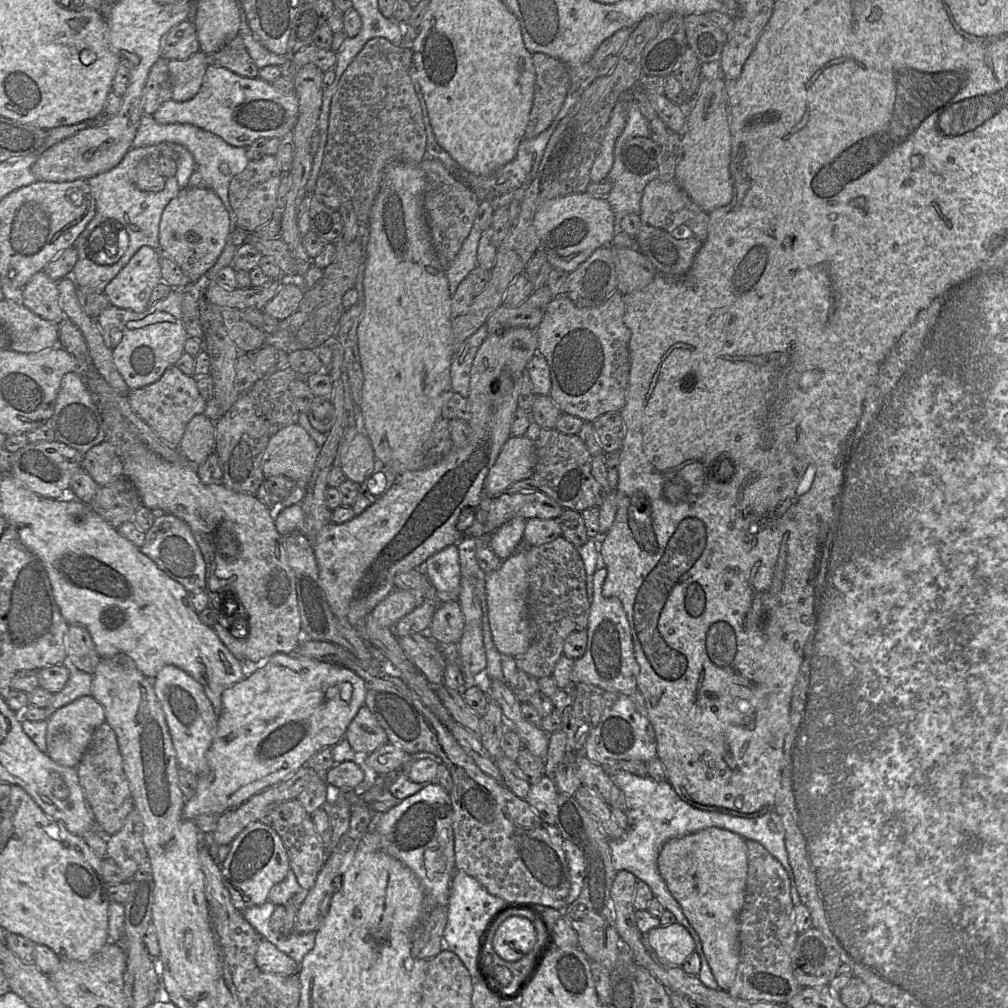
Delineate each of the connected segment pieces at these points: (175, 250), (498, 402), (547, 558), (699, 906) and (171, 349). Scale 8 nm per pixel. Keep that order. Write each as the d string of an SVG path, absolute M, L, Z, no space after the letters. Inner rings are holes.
M185 187L167 204L159 223L159 251L171 258L190 279L191 283L202 278L215 264L228 240L229 215L219 197L210 188Z
M519 327L508 329L500 333L488 334L475 355L470 371L470 390L467 397L470 409L470 419L467 421L467 425L469 427L469 438L467 444L462 448L451 448L441 457L438 462L430 467L415 471L406 471L402 474L399 474L396 481L385 493L385 495L381 497L376 503L368 507L360 515L355 516L353 519L343 524L330 523L324 526L317 534L315 543L313 545L313 550L319 570L319 581L325 593L327 602L332 612L336 616L346 619L352 626L355 627L360 619L370 614L378 605L378 603L380 603L389 593L395 590L394 578L397 574L408 572L413 569L418 569L429 557L449 545L457 544L463 538L463 532L468 527L470 527L475 520L475 513L471 514L471 512L478 508L483 497L484 480L489 470L494 465L503 445L508 440L508 438L511 437L511 425L513 422L513 416L516 409L518 408L517 391L515 385L520 379L522 379L522 374L527 366L527 363L536 353L538 353L537 347L537 334L536 330L533 329Z
M560 536L552 542L528 547L527 574L529 593L528 615L531 623L531 644L528 650L514 657L517 668L537 679L552 676L562 656L566 638L573 632L588 627L590 601L587 597L586 572L575 546Z
M718 827L672 838L660 850L658 870L699 935L703 953L720 989L728 991L735 980L740 958L738 916L746 895L746 840Z
M172 289L165 298L142 312L109 305L96 318L104 344L110 350L113 363L130 390L158 380L184 353L184 343L189 336L182 321L183 296L183 290Z

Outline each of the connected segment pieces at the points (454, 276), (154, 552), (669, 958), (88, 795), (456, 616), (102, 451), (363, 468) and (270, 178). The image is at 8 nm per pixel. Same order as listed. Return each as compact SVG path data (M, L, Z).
M473 226L452 264L446 271L449 291L453 295L459 284L478 266L477 250L481 231Z
M156 513L153 525L145 532L144 544L139 548L170 578L180 583L188 592L205 589L206 562L190 527L180 518L167 513Z
M679 923L651 929L645 937L660 962L670 967L682 967L696 949L694 939Z
M106 721L95 730L90 744L77 766L77 774L79 784L99 830L106 837L117 833L123 827L134 804L129 782L124 773L117 736Z
M449 600L438 605L428 636L438 644L458 644L465 629L465 619L457 600Z
M106 440L84 453L81 464L100 487L122 477L123 461Z
M351 428L340 445L339 467L348 480L363 483L374 470L375 457L367 435L362 430Z
M264 156L249 161L245 169L232 178L228 199L236 216L237 226L251 233L272 219L282 174L275 156Z

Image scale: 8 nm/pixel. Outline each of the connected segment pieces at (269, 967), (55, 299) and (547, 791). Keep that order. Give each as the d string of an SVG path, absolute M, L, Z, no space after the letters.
M264 938L259 942L255 961L258 968L267 974L291 976L297 975L299 970L299 965L290 956Z
M44 271L35 273L22 292L23 305L39 317L55 324L66 318L60 305L57 282Z
M544 774L539 782L530 786L526 800L544 822L556 825L559 793L553 777Z

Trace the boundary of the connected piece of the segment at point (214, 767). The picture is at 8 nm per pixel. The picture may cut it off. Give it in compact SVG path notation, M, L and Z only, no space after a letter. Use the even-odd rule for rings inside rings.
M275 653L266 659L260 667L256 668L222 694L222 709L217 716L217 731L212 744L206 753L207 771L198 776L198 784L194 796L186 800L182 817L188 820L194 820L197 816L221 815L224 812L241 806L254 794L263 789L276 785L279 782L288 779L296 773L301 767L307 766L306 763L315 753L325 747L333 747L344 738L346 729L359 709L364 705L366 698L365 681L354 671L342 665L331 664L314 659L310 659L298 654Z

